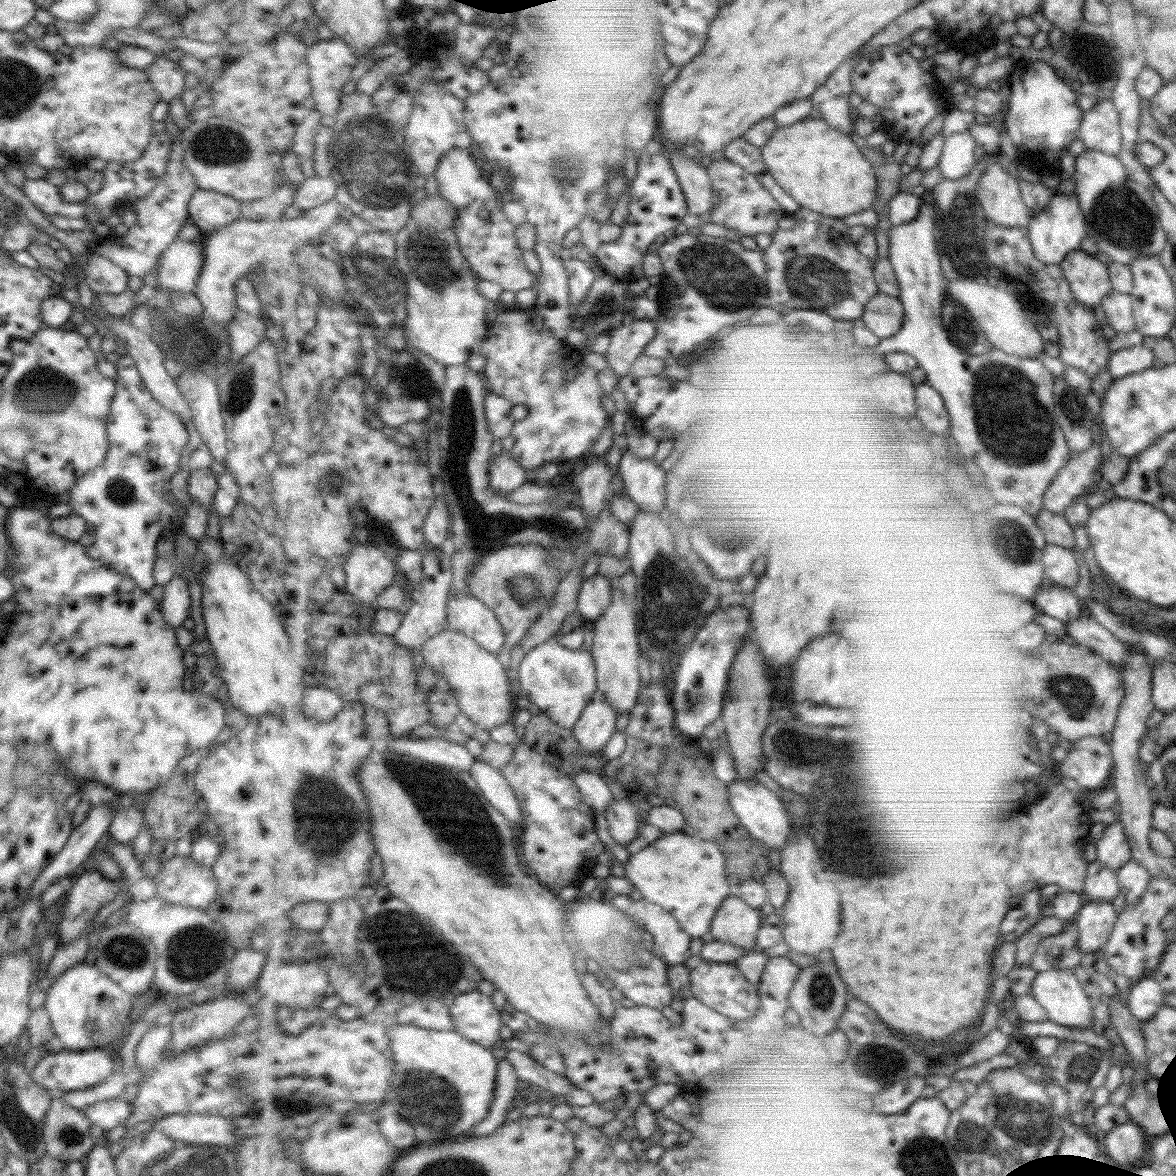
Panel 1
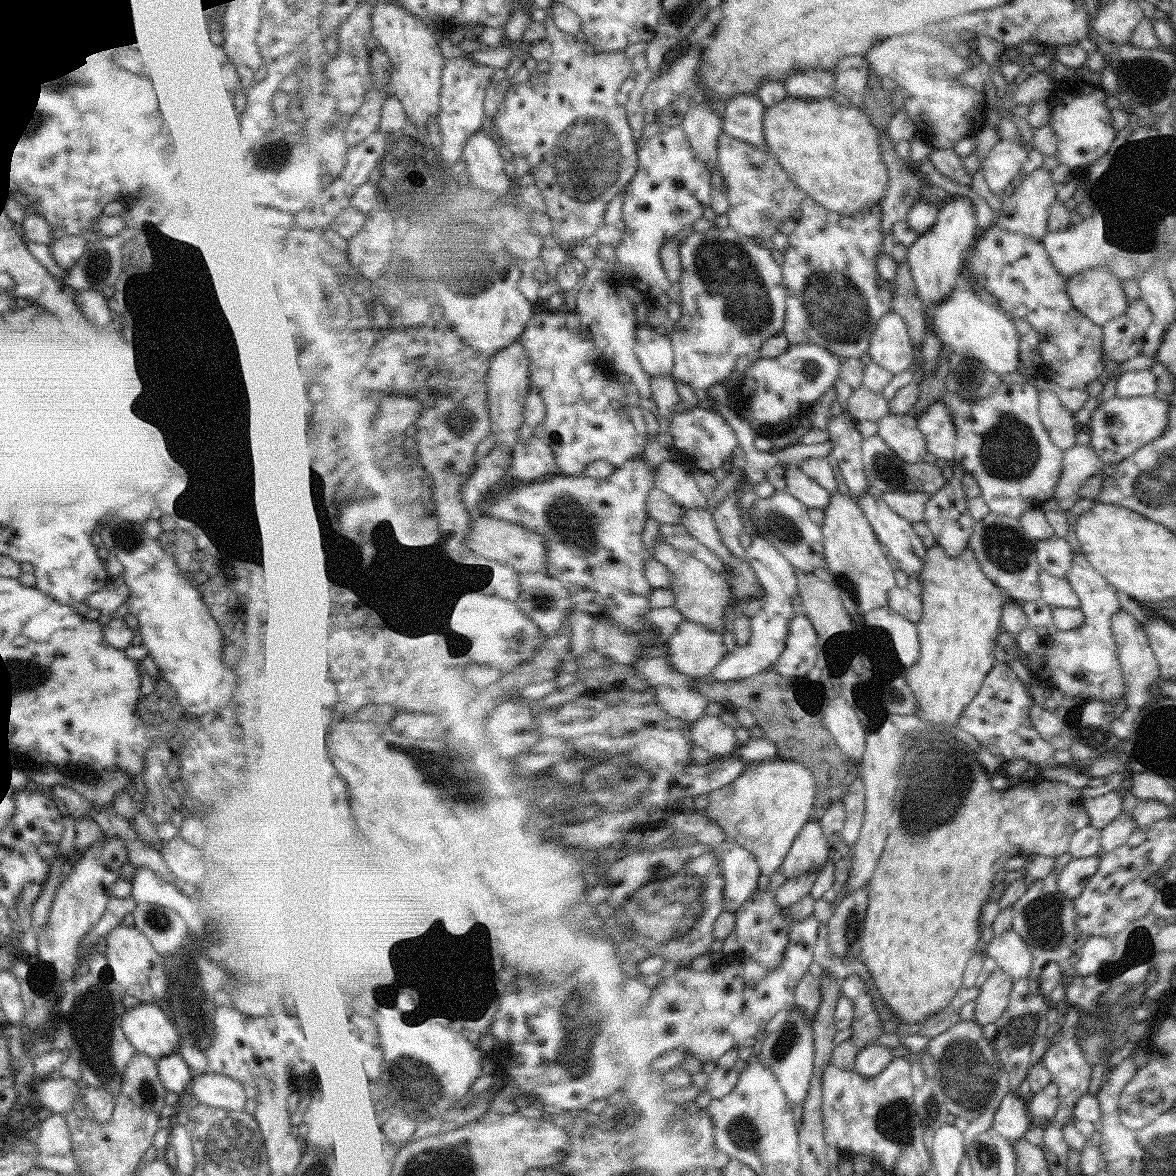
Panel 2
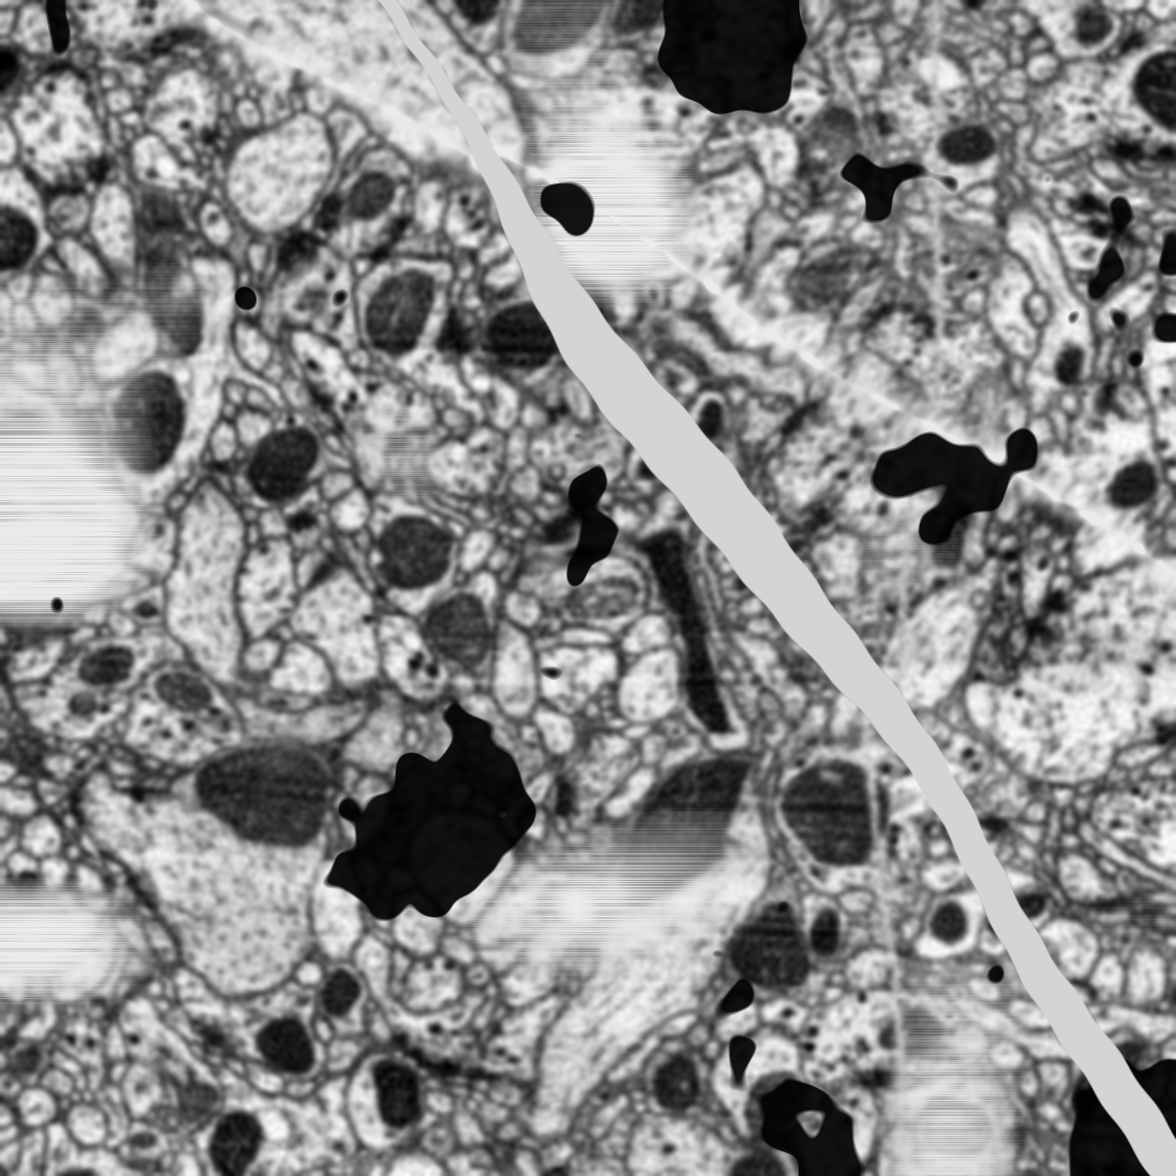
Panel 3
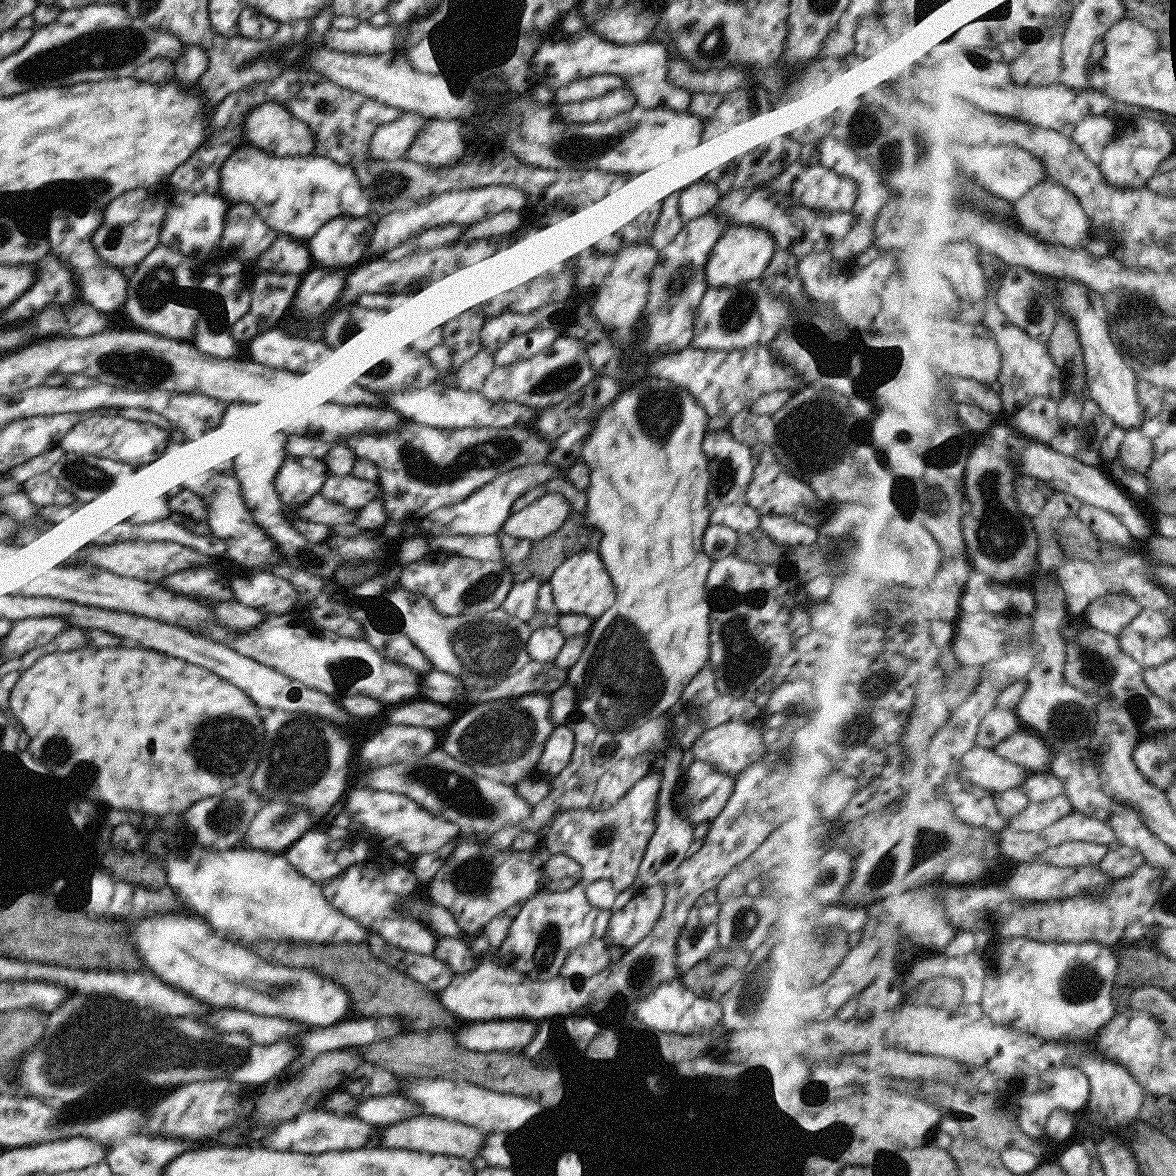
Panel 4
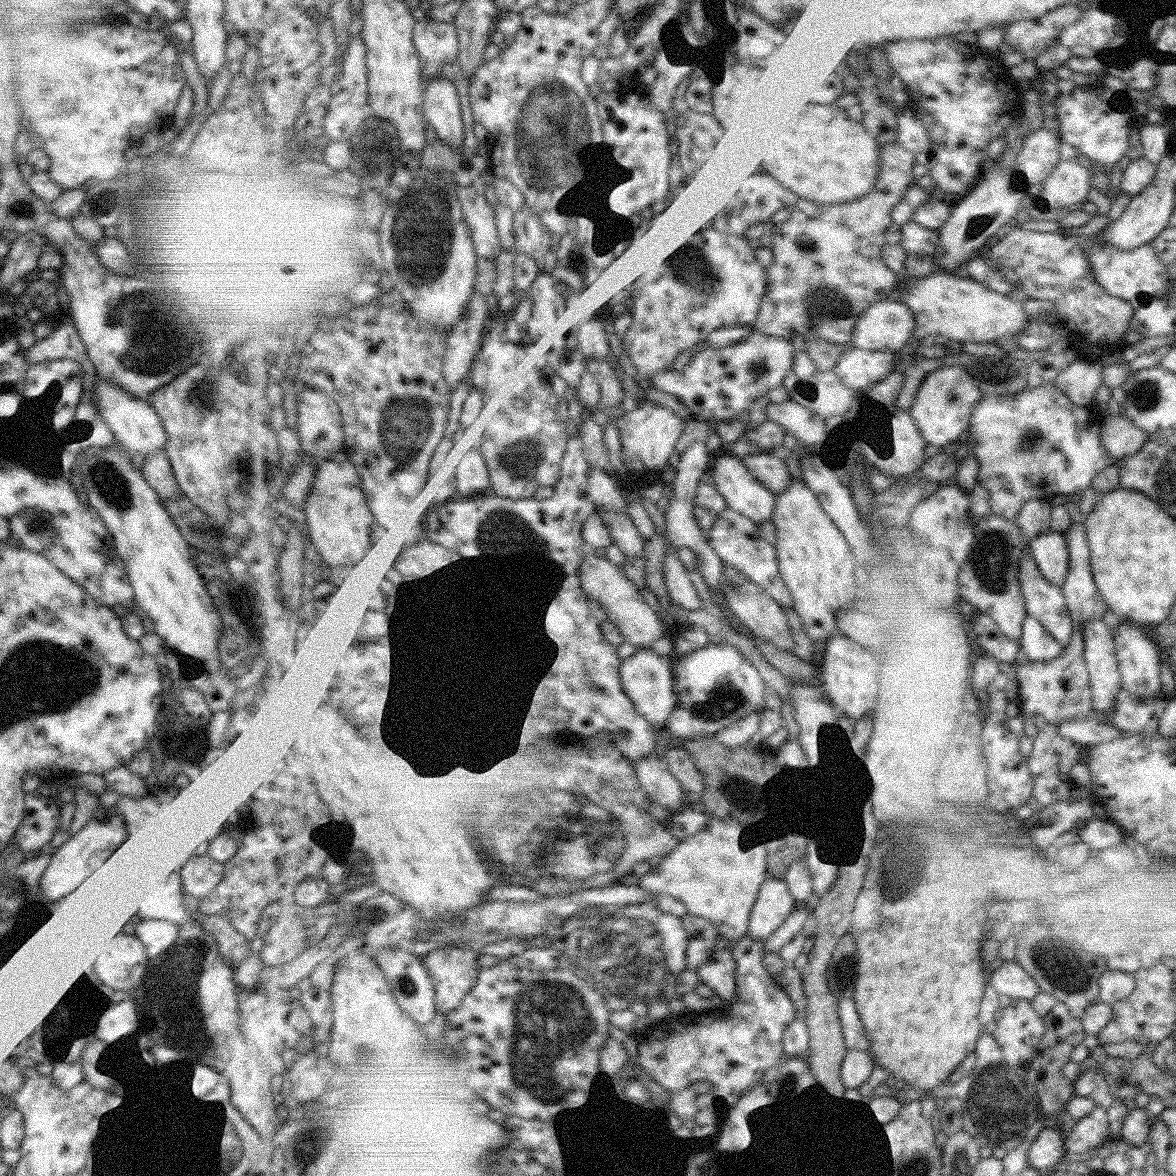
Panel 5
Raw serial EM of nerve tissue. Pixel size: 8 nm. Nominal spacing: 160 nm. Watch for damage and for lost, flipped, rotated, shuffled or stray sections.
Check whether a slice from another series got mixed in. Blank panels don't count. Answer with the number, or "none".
4

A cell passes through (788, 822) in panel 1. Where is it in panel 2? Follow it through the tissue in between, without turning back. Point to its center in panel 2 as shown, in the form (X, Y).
(846, 726)

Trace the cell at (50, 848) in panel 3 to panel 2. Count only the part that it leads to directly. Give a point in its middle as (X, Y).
(1105, 808)

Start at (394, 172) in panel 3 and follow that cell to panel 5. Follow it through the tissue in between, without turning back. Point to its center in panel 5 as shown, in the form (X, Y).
(743, 194)

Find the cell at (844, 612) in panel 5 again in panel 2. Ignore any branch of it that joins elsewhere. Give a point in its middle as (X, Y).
(905, 602)

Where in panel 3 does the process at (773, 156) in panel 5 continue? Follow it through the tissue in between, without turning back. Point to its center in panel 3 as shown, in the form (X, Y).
(271, 181)

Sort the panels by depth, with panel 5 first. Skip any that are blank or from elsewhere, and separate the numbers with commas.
5, 2, 1, 3

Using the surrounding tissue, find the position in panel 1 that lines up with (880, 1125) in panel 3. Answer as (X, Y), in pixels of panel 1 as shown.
(298, 1158)

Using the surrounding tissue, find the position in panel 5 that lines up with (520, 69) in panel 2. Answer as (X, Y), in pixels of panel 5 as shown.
(489, 39)

